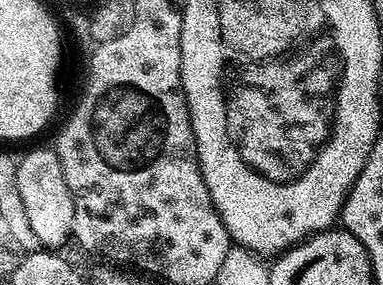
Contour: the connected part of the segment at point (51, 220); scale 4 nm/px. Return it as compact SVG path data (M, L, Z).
M54 148L31 149L17 161L17 191L21 191L21 203L25 203L25 216L29 219L29 227L33 227L33 235L37 235L40 246L55 251L63 245L73 233L75 223L75 204L71 198L69 187L65 183L65 171L61 171L61 159Z

